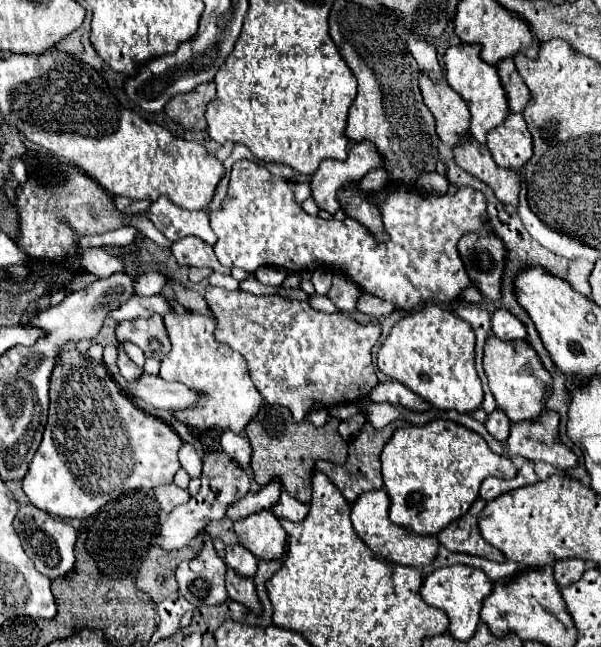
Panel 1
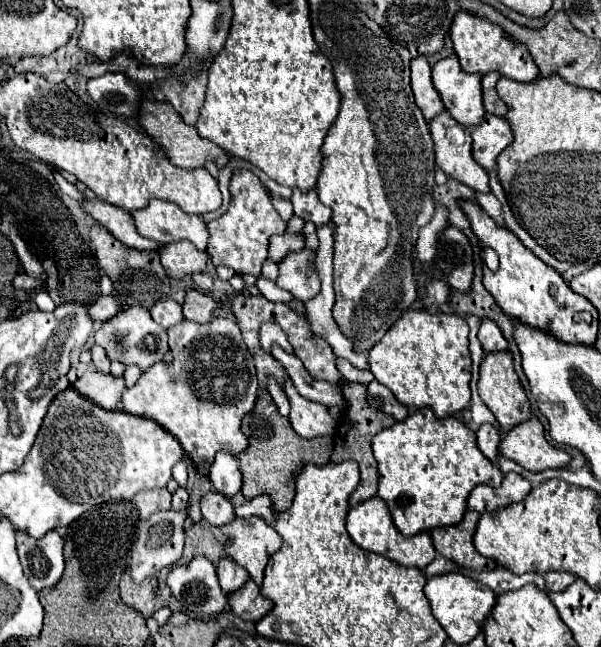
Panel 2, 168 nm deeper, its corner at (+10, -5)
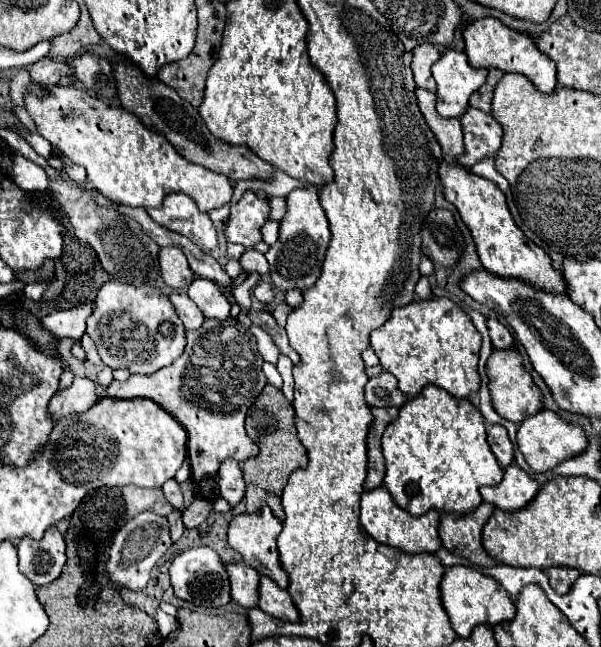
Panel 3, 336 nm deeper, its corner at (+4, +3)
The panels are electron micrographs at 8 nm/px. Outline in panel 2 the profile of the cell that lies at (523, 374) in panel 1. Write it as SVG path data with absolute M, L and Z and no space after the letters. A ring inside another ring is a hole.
M493 352L493 354L487 354L481 362L481 376L479 376L479 382L481 382L481 388L479 388L479 394L483 398L483 402L487 404L487 408L493 412L493 416L497 418L499 422L499 428L501 430L511 430L515 428L517 424L525 422L531 418L531 404L529 404L529 398L519 382L519 376L515 374L515 368L513 368L513 358L509 352Z

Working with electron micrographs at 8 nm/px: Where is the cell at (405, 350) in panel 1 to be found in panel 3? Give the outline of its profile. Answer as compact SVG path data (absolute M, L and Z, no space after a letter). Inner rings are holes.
M449 298L413 300L393 310L385 326L371 334L371 348L379 356L383 370L399 380L399 390L409 398L417 396L427 384L435 384L455 398L467 398L479 390L477 358L481 334L475 330L471 318Z

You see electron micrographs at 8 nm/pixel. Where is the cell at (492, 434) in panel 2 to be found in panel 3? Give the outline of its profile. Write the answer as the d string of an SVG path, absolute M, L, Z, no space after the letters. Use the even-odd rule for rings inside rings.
M501 424L489 426L489 430L487 430L487 440L489 440L489 446L491 446L493 454L497 456L499 464L501 464L503 468L507 468L507 466L513 462L513 444L511 444L511 440L509 440L509 436L507 436L505 426L501 426Z

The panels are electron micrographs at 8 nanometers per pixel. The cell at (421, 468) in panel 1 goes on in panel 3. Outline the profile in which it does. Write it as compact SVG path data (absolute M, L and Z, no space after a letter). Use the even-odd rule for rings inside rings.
M433 384L425 386L417 398L409 400L399 410L397 420L387 426L381 438L381 448L387 462L385 486L391 492L393 500L411 516L423 516L429 510L467 514L483 502L483 498L479 496L479 488L483 484L495 486L503 480L503 470L487 444L485 420L479 410L467 398L453 398Z

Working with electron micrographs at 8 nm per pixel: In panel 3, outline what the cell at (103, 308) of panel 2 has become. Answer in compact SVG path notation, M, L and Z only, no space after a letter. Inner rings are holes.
M81 304L77 308L51 312L43 318L43 326L57 338L81 338L85 334L85 322L91 316L93 304Z

